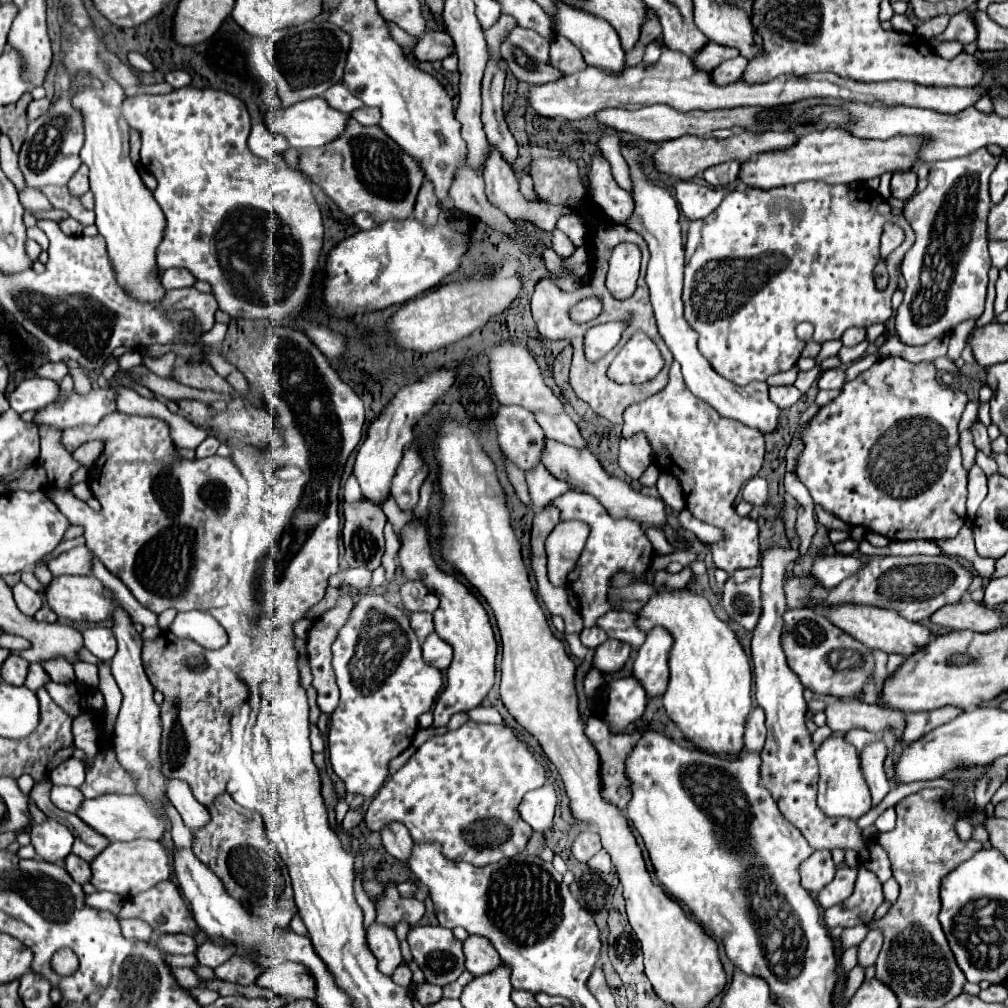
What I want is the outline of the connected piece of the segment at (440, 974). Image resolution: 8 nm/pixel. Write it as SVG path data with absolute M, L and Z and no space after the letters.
M414 926L408 932L408 944L414 962L426 976L426 982L448 986L466 970L462 942L452 930L442 926Z

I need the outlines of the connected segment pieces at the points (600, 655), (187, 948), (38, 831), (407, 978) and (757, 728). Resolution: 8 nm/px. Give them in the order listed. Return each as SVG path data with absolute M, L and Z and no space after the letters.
M606 640L594 652L594 666L602 672L618 672L630 658L632 648L620 640Z
M162 934L156 944L170 954L196 954L198 944L190 934Z
M50 818L42 824L34 824L30 830L36 858L60 864L70 854L74 838L66 826L52 822Z
M400 964L400 966L396 968L396 972L394 972L392 980L394 980L396 984L400 984L400 986L408 988L408 986L412 984L412 972L410 972L410 968L408 968L406 964Z
M754 708L752 714L748 716L748 730L746 730L746 734L744 734L746 750L750 750L750 752L760 752L762 746L764 746L764 738L766 738L764 710Z

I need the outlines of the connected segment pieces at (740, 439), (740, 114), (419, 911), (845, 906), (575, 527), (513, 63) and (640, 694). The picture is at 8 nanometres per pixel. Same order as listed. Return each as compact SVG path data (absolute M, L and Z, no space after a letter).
M672 362L670 382L652 398L630 406L624 412L624 438L644 434L652 446L654 462L670 472L682 486L686 508L694 518L722 530L724 538L708 544L716 568L732 574L738 568L756 566L758 552L758 524L742 518L734 510L734 500L740 488L758 474L764 458L764 436L742 422L722 418L706 402L696 398L684 384L680 364Z
M644 106L636 112L630 110L618 110L618 108L604 108L596 112L596 120L600 124L604 124L606 128L614 130L614 132L626 132L632 134L636 138L642 140L650 140L654 144L660 142L668 142L668 140L676 140L680 136L692 134L692 136L708 136L708 132L718 130L718 128L734 128L734 126L744 126L744 122L748 122L748 114L752 114L754 108L732 108L732 110L688 110L688 112L680 112L680 110L672 110L670 106Z
M388 882L384 886L384 892L376 896L376 922L388 928L396 928L400 922L414 926L424 916L424 910L424 902L400 896L396 882Z
M858 868L858 880L852 896L838 906L832 906L824 912L824 924L828 928L834 926L856 926L868 924L876 912L876 908L884 902L882 882L868 868Z
M560 522L546 538L548 556L548 580L554 586L566 586L564 578L568 570L578 562L584 542L588 538L588 526L584 522Z
M512 30L500 50L512 74L522 82L548 84L564 76L558 68L550 66L550 40L540 36L536 30Z
M634 676L610 682L606 690L606 722L610 730L620 732L630 722L640 720L646 704L648 694Z

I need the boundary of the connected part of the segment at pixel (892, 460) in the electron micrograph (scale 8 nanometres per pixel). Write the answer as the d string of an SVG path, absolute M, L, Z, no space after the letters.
M886 356L880 362L876 362L876 366L872 366L864 374L860 374L858 378L846 382L842 392L832 402L822 406L818 410L818 414L800 430L804 450L802 450L800 458L796 460L796 474L798 474L800 482L808 488L816 506L838 516L840 520L844 520L848 524L878 532L878 534L886 536L888 540L944 540L944 538L954 538L966 520L968 470L962 466L962 456L960 456L960 446L958 446L958 420L964 412L966 402L968 402L968 396L962 390L954 390L954 388L938 382L936 368L932 362L914 364L914 362L908 362L900 356Z

